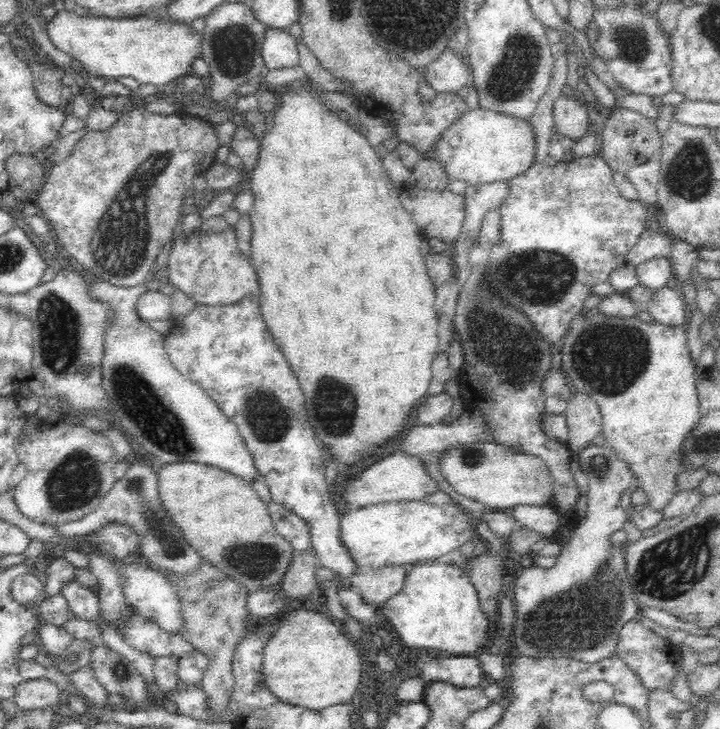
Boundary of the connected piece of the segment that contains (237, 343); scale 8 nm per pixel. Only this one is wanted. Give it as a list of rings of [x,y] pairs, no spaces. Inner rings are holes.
[[[260,297],[242,298],[231,305],[196,304],[183,315],[170,318],[172,328],[163,335],[162,344],[169,361],[180,374],[200,386],[232,421],[252,455],[261,479],[267,484],[271,500],[282,504],[290,512],[304,519],[310,527],[311,544],[322,561],[322,566],[332,569],[341,578],[350,580],[362,571],[352,553],[340,537],[341,514],[330,499],[330,487],[324,478],[324,460],[321,446],[308,420],[302,388],[290,370],[288,359],[270,333],[260,311]]]

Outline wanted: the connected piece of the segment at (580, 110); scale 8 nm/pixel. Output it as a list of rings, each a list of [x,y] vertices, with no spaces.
[[[568,94],[557,100],[554,106],[557,136],[570,138],[574,143],[579,142],[590,128],[588,120],[589,114],[579,97]]]

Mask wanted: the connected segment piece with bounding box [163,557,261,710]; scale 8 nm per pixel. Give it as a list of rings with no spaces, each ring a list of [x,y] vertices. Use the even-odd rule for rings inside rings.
[[[202,557],[192,570],[188,570],[188,574],[177,574],[172,569],[164,570],[163,574],[174,587],[180,605],[182,626],[177,633],[194,650],[207,657],[208,665],[203,672],[201,683],[212,710],[221,710],[235,683],[232,665],[236,646],[246,632],[261,622],[260,618],[254,617],[248,611],[250,591],[244,584],[236,582],[228,574],[223,574],[214,563]]]

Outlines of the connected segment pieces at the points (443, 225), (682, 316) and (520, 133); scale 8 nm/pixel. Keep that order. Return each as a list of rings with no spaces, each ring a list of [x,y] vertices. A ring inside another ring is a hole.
[[[409,187],[400,189],[399,193],[403,207],[420,228],[425,241],[430,238],[440,238],[448,244],[452,244],[461,234],[466,214],[464,193],[456,194],[447,189],[428,190],[428,188],[412,189]]]
[[[667,285],[654,291],[652,298],[646,302],[645,308],[656,323],[685,326],[689,319],[683,297]]]
[[[479,107],[478,109],[469,110],[461,118],[458,118],[442,136],[437,148],[422,154],[420,157],[438,161],[450,181],[462,180],[467,185],[478,185],[505,182],[518,174],[522,174],[535,163],[536,150],[538,150],[538,136],[528,119],[516,118]]]

